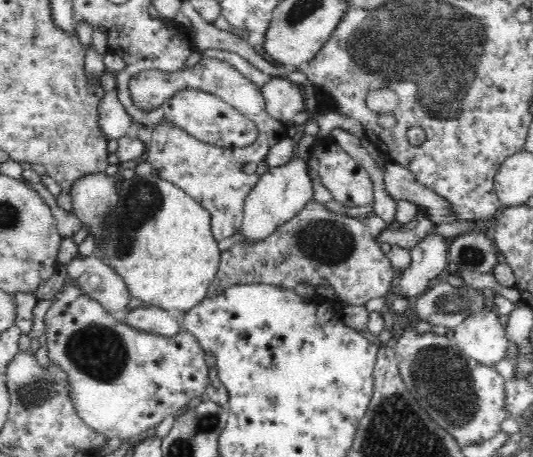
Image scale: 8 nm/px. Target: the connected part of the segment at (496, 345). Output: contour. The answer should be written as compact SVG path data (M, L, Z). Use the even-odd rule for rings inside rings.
M484 307L482 310L469 315L464 322L456 326L454 340L460 351L479 363L493 366L504 359L510 337L506 337L505 329L499 322L499 316L493 307Z

